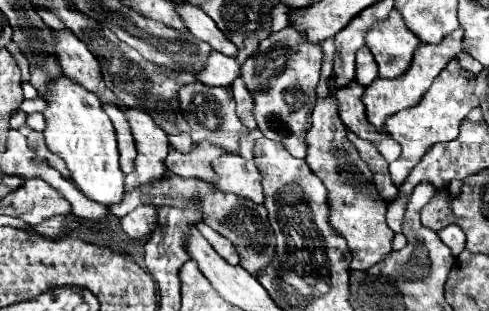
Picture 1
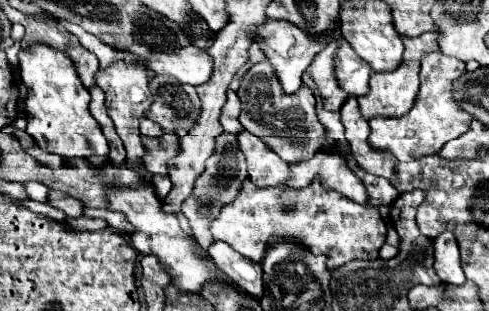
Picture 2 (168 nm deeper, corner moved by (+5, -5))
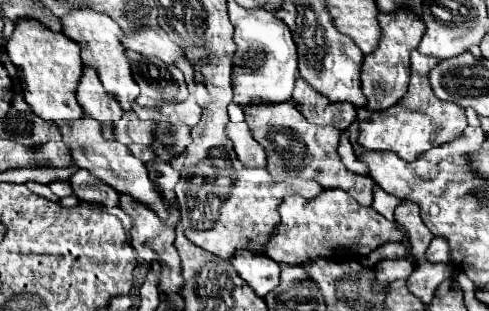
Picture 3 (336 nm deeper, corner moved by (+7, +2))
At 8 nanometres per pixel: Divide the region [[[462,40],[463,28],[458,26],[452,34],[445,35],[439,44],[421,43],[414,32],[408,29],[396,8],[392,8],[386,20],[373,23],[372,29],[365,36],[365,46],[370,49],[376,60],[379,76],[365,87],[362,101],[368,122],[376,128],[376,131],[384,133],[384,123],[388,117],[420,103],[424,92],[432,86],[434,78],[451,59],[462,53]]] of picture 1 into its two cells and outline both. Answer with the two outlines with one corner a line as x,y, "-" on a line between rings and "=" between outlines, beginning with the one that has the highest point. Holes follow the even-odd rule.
392,8
386,20
373,23
365,36
365,46
376,60
379,77
395,79
408,71
421,42
408,29
400,12
=
458,26
452,34
445,35
442,42
436,45
421,43
421,47
415,53
412,65
404,75
395,79
384,79
379,77
374,79
368,87
365,87
362,101
365,105
365,113
368,122
371,123
376,131
384,133
384,123
388,117
402,111
404,108
415,107
420,103
424,92
432,86
434,78
442,72
451,59
455,59
458,53
463,51
463,28

